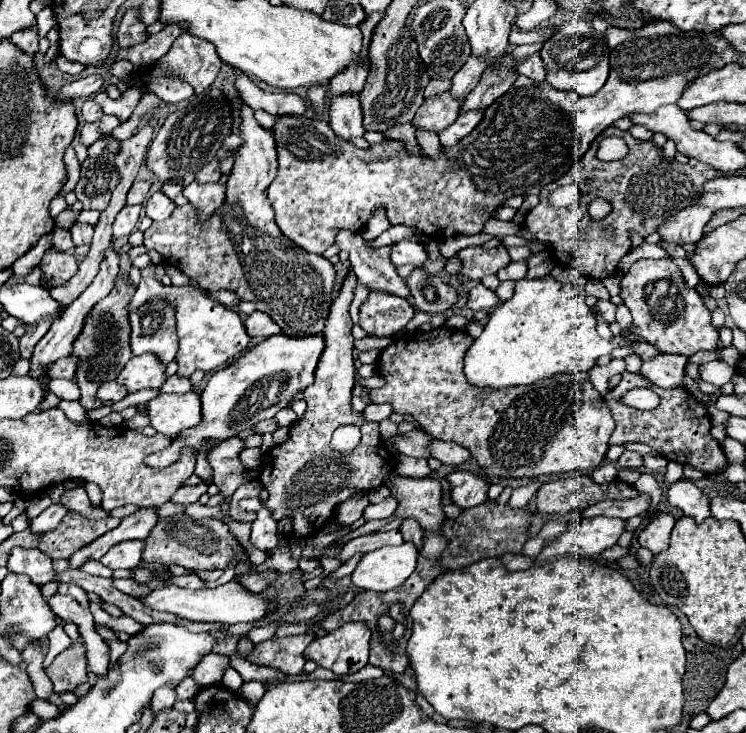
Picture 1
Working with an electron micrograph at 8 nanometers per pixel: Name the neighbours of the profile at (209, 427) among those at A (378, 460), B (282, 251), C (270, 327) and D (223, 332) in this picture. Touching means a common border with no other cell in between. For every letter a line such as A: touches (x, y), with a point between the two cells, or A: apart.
A: touches (317, 363)
B: touches (299, 337)
C: touches (272, 334)
D: touches (230, 362)

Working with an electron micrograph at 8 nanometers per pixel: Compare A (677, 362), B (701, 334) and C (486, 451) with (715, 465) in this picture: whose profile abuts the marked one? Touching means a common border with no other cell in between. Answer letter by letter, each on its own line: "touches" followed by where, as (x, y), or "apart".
A: touches (657, 385)
B: apart
C: touches (612, 417)

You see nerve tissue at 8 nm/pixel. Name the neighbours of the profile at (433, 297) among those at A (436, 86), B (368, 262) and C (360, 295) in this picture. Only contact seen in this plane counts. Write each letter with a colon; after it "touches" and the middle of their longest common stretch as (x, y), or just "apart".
A: apart
B: touches (407, 288)
C: apart

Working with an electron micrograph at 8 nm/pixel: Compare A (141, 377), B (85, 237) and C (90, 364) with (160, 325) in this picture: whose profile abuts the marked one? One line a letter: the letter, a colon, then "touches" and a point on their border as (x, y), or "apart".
A: touches (153, 354)
B: apart
C: touches (130, 333)

